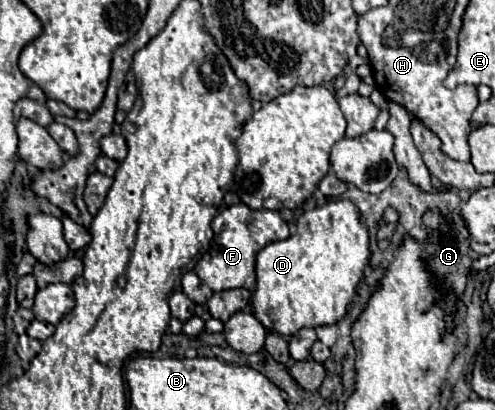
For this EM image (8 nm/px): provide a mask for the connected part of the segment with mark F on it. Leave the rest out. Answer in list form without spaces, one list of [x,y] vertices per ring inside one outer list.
[[[240,203],[234,207],[226,207],[220,211],[212,221],[214,239],[208,249],[208,253],[198,261],[194,267],[196,275],[212,289],[212,291],[226,291],[226,289],[254,289],[256,287],[256,273],[254,273],[254,261],[256,253],[266,247],[272,241],[286,239],[290,235],[286,221],[280,217],[278,211],[270,209],[250,209],[248,205]]]

